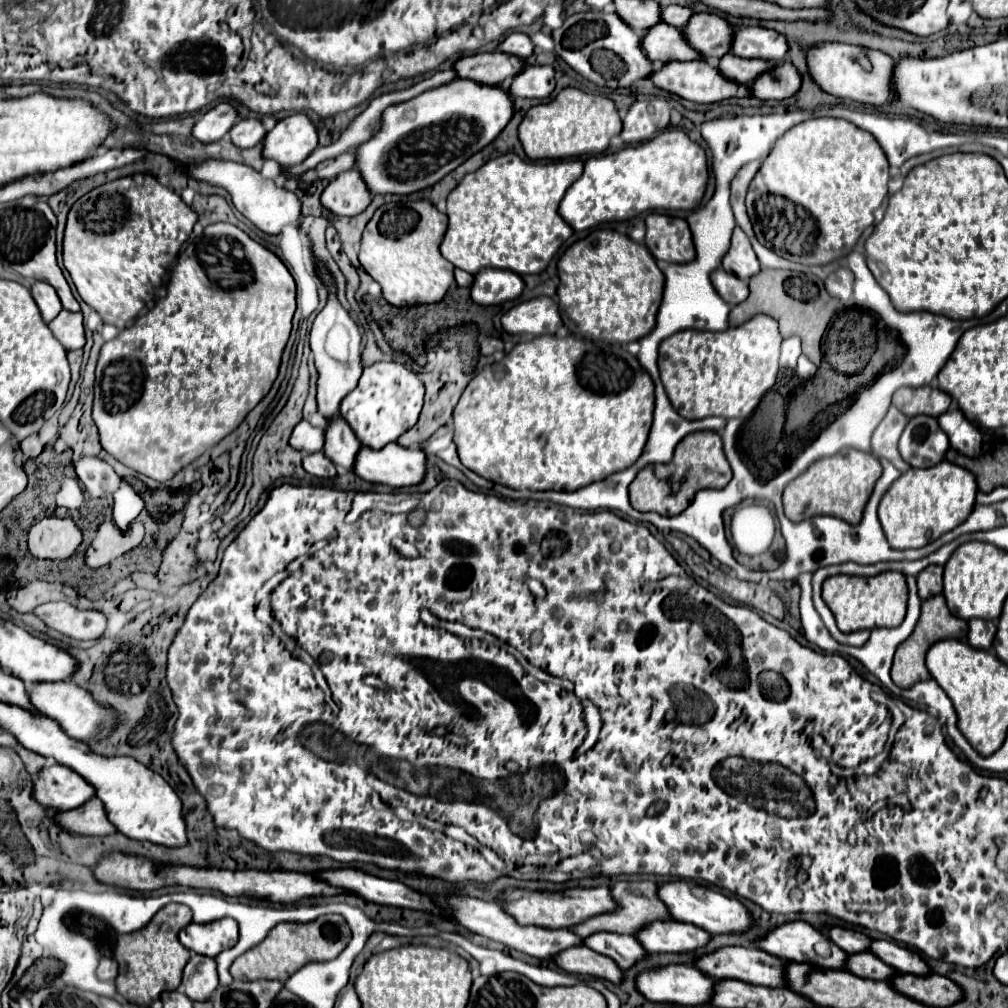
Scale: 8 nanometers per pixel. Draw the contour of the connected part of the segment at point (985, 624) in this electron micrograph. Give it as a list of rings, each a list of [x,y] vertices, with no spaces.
[[[972,619],[970,621],[970,631],[968,631],[968,641],[976,649],[990,649],[992,641],[996,635],[996,623],[994,621],[982,621],[982,619]]]

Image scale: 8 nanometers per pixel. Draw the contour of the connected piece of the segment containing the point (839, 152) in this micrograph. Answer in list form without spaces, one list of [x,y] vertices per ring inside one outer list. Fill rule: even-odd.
[[[810,119],[776,141],[772,153],[762,161],[760,171],[750,183],[746,207],[754,233],[762,245],[794,263],[826,265],[848,255],[864,229],[874,223],[874,209],[886,199],[888,181],[888,159],[872,135],[844,119]]]

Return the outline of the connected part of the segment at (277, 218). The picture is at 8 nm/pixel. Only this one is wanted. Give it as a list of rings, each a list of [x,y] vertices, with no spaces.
[[[210,159],[210,161],[204,161],[200,165],[188,165],[188,173],[190,173],[190,177],[194,177],[198,181],[206,181],[206,183],[224,187],[232,195],[234,207],[248,221],[252,221],[260,231],[264,231],[268,235],[278,235],[284,225],[298,227],[302,223],[302,201],[298,199],[298,195],[284,189],[284,187],[278,187],[272,179],[262,177],[258,171],[254,171],[248,165]]]

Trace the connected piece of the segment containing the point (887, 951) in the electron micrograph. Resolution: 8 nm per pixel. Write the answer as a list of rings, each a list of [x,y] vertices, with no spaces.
[[[872,941],[872,953],[902,973],[912,973],[912,975],[932,973],[928,963],[922,957],[918,957],[916,951],[902,947],[898,943],[892,943],[892,941]]]

